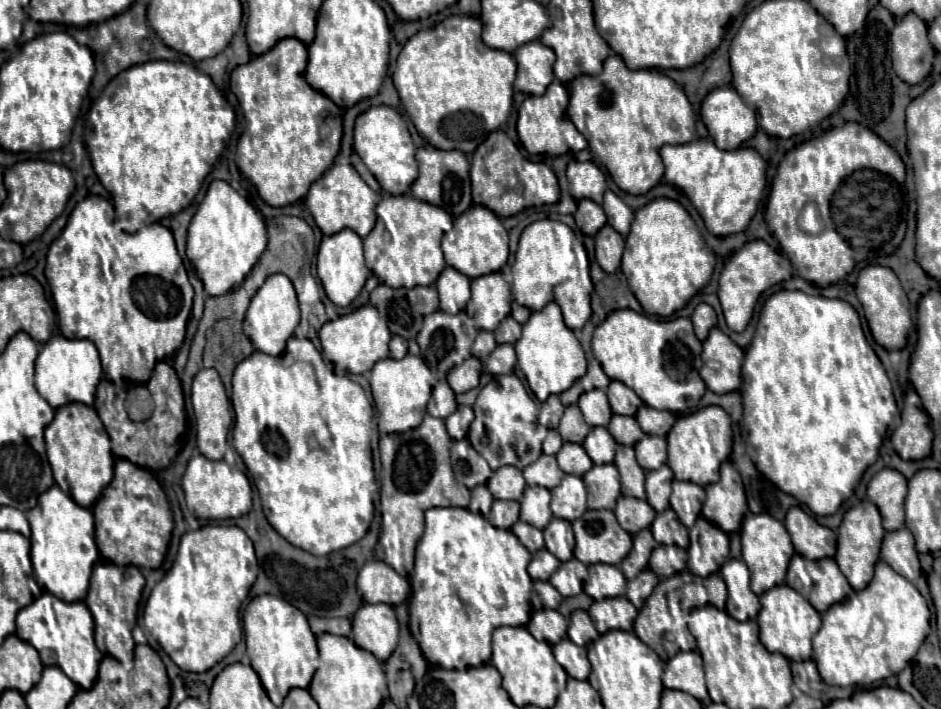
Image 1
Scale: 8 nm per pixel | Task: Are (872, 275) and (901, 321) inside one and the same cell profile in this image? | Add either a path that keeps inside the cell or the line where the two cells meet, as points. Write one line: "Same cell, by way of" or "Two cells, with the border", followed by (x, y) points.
Same cell, by way of (867, 277)

